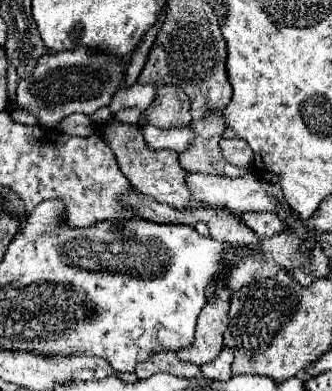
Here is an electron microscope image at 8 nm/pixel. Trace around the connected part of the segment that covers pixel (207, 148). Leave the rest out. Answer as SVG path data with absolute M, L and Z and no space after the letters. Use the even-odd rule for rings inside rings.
M219 111L209 113L199 121L193 121L191 129L195 133L195 141L183 153L179 153L179 165L185 171L193 171L193 173L227 175L227 177L245 175L247 169L229 165L227 161L223 161L219 141L225 127L227 125Z

